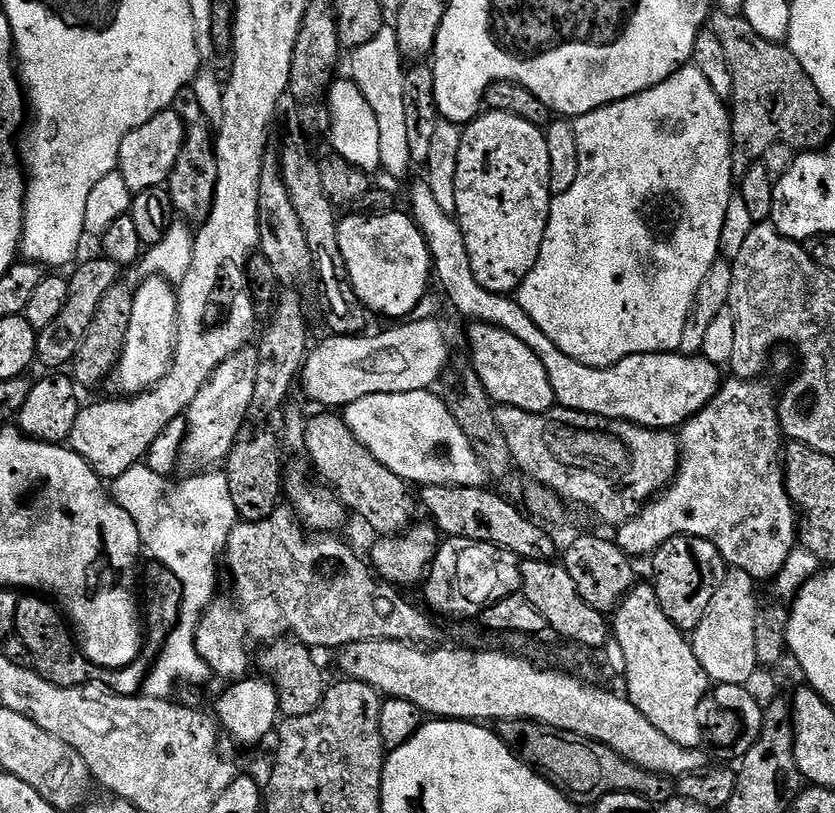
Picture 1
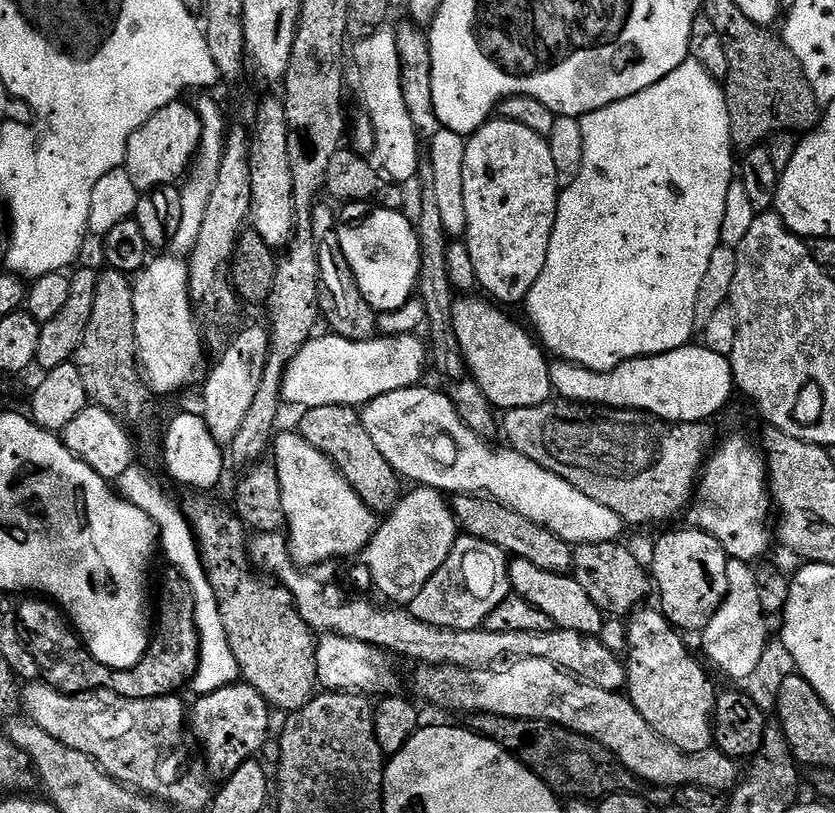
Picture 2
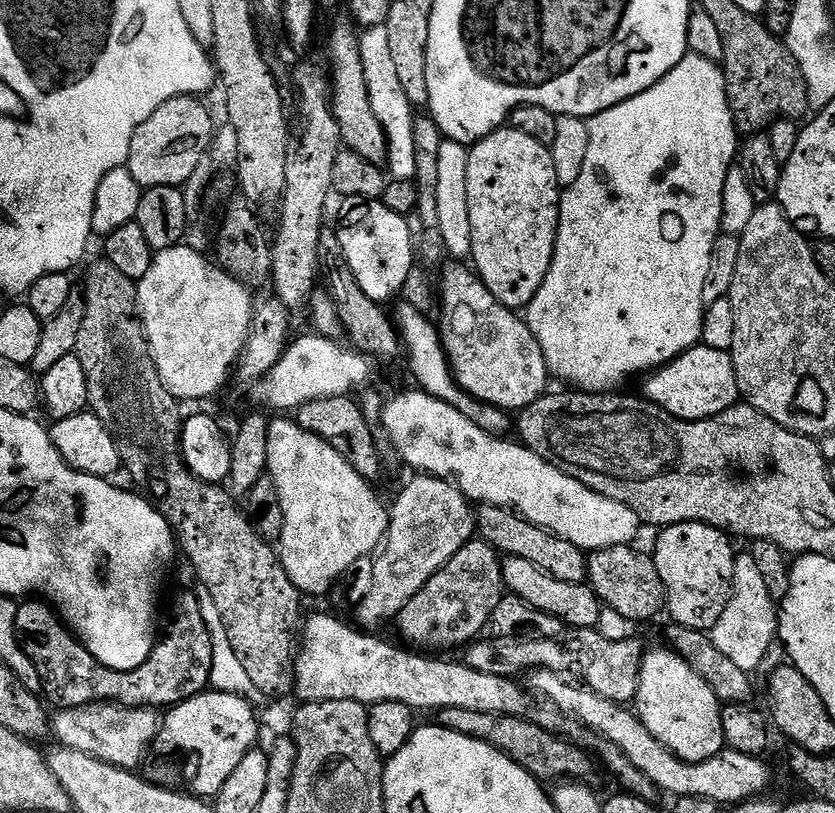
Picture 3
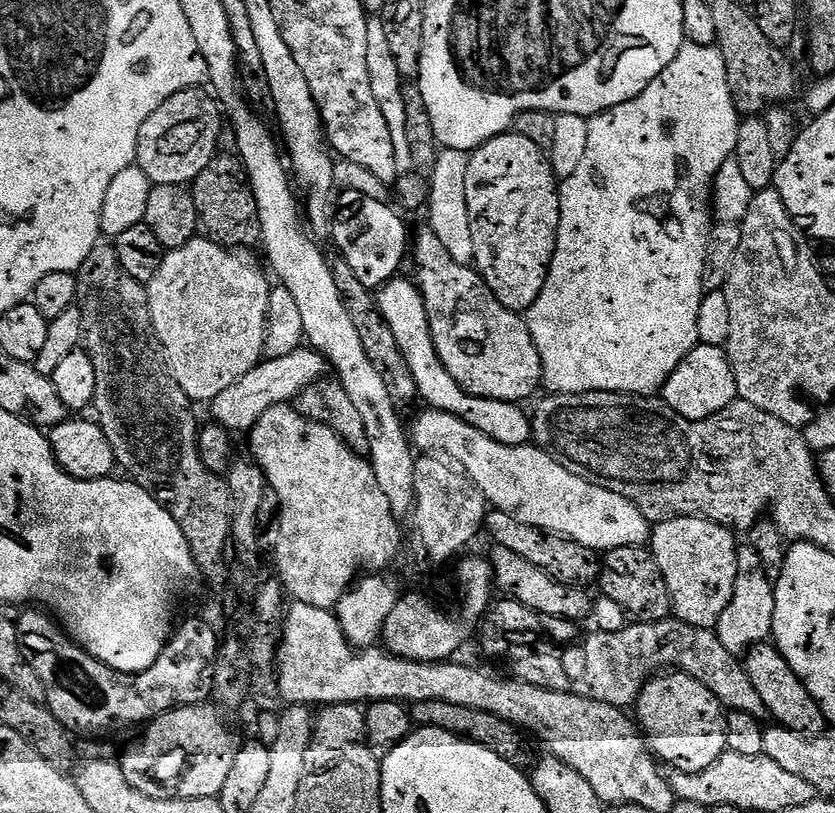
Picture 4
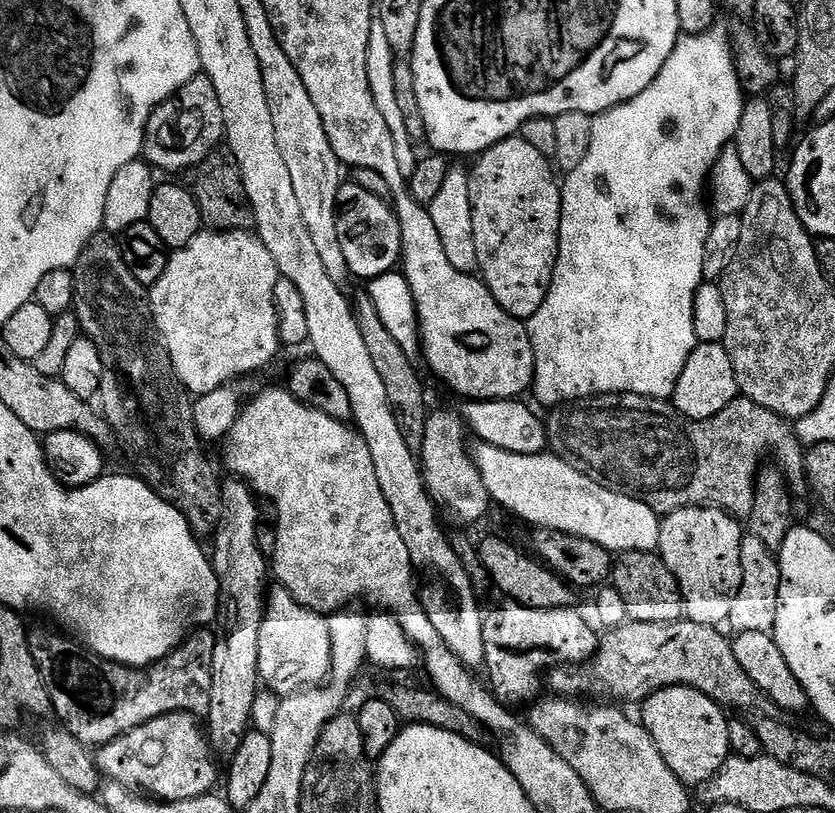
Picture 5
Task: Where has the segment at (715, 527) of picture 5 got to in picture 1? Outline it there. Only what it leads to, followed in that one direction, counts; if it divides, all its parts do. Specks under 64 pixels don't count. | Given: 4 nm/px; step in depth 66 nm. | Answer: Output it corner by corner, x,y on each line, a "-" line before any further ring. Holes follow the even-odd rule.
675,536
654,553
650,563
650,580
666,618
670,618
670,622
685,634
695,632
698,622
702,622
702,614
706,614
706,606
710,606
710,598
714,598
714,590
718,590
724,580
726,565
722,554
702,538

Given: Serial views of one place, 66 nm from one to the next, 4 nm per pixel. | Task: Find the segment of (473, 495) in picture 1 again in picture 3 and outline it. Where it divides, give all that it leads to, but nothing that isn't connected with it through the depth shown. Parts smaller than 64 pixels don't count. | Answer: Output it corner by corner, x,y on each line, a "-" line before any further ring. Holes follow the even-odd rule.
481,504
475,509
474,515
479,539
485,540
497,552
504,556
526,558
526,562
534,562
538,570
546,570
546,574
559,578
562,582
582,584
587,581
588,556
585,549
574,546
574,542
558,538
553,532
547,532
537,524
522,519
519,512
510,508

